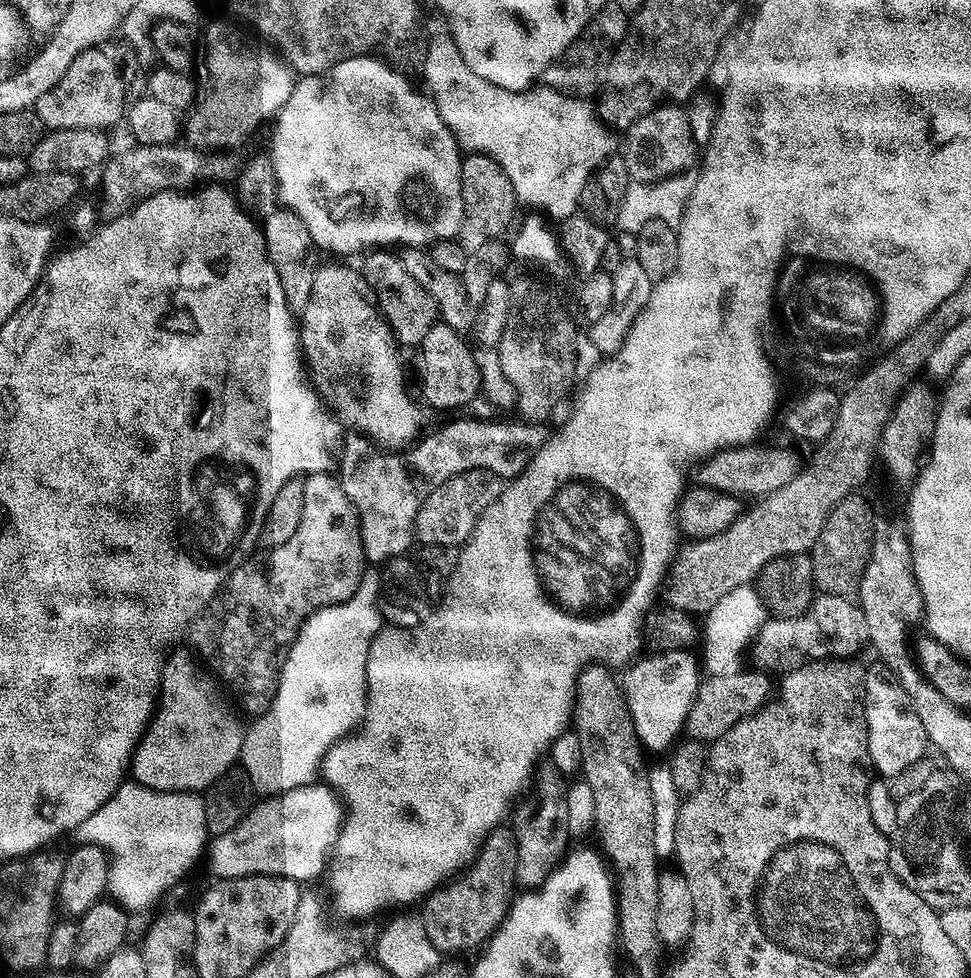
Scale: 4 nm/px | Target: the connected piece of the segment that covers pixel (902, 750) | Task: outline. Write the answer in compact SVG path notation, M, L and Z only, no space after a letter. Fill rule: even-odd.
M883 662L868 664L864 669L864 713L868 727L868 759L881 777L898 774L913 762L925 759L924 747L929 747L928 735L912 709L912 699L896 679L891 668ZM876 744L880 748L876 748Z

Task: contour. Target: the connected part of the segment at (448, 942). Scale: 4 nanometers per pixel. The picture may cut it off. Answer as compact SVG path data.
M497 830L488 837L476 853L475 860L447 886L441 887L423 901L422 923L426 938L441 954L479 949L504 923L514 899L518 850L511 831Z

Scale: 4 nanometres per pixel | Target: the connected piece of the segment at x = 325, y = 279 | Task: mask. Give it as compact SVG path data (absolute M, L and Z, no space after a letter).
M336 263L340 264L324 264L316 268L312 297L298 320L299 347L302 352L304 347L313 374L324 384L340 388L344 376L356 376L361 372L364 375L364 401L356 408L357 426L366 435L373 436L377 440L373 441L381 449L403 450L421 435L422 429L420 408L404 389L404 372L396 353L397 341L387 324L378 323L378 309L366 295L361 273L347 268L344 265L347 263Z

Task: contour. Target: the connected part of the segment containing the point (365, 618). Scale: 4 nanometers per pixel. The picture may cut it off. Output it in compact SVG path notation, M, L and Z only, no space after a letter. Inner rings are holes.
M365 571L362 582L358 586L358 590L354 590L354 594L350 598L346 598L344 602L338 602L334 606L326 606L317 610L310 619L304 623L300 632L296 636L295 642L288 649L288 655L285 656L283 664L280 666L280 685L276 691L274 702L270 706L270 710L263 712L261 716L255 717L251 721L252 725L247 725L244 733L244 745L240 751L239 763L244 764L242 767L243 775L246 777L249 785L253 789L256 788L265 797L281 796L283 792L293 792L295 788L307 788L317 779L320 772L320 763L323 762L324 756L331 750L339 740L343 740L363 721L364 711L368 709L368 683L366 682L366 670L364 663L368 657L368 647L374 637L378 635L382 627L382 617L380 614L380 605L382 603L382 580L379 575L376 576L375 571Z

